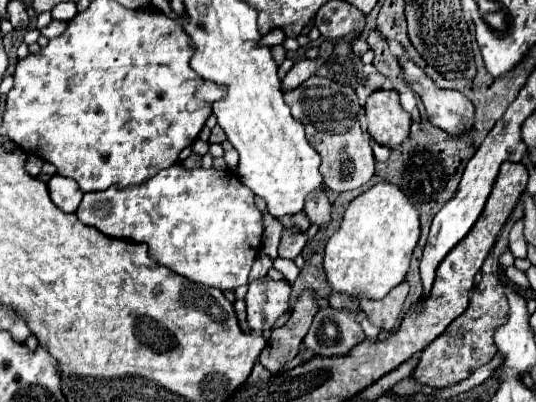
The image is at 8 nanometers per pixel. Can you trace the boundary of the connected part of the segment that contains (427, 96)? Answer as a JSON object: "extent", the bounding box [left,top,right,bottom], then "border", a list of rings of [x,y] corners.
{"extent":[400,59,474,135],"border":[[[400,59],[406,83],[416,91],[426,107],[428,121],[448,135],[462,135],[474,125],[474,105],[458,91],[440,89],[428,79],[428,75],[408,59]]]}

